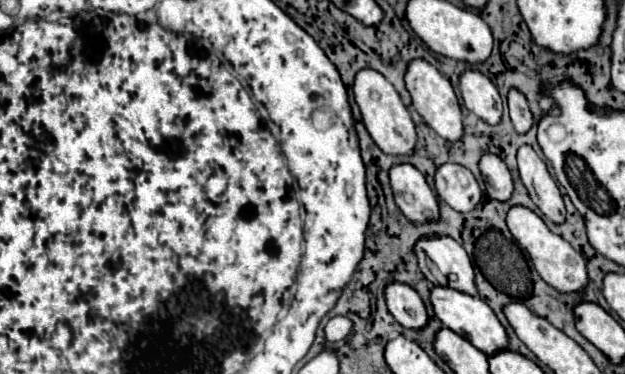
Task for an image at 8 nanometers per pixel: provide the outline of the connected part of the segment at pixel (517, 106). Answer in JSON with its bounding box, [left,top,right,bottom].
[508,88,534,134]

